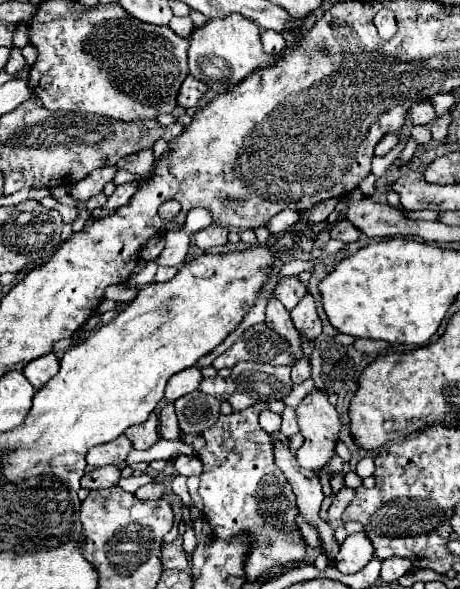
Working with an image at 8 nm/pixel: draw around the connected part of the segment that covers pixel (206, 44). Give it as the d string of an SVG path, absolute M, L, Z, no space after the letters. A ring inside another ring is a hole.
M226 16L218 20L208 20L208 24L194 30L188 50L190 74L196 80L208 84L218 94L228 92L232 86L246 80L252 72L274 66L280 58L282 54L264 52L260 40L260 28L252 20L246 20L244 16Z

